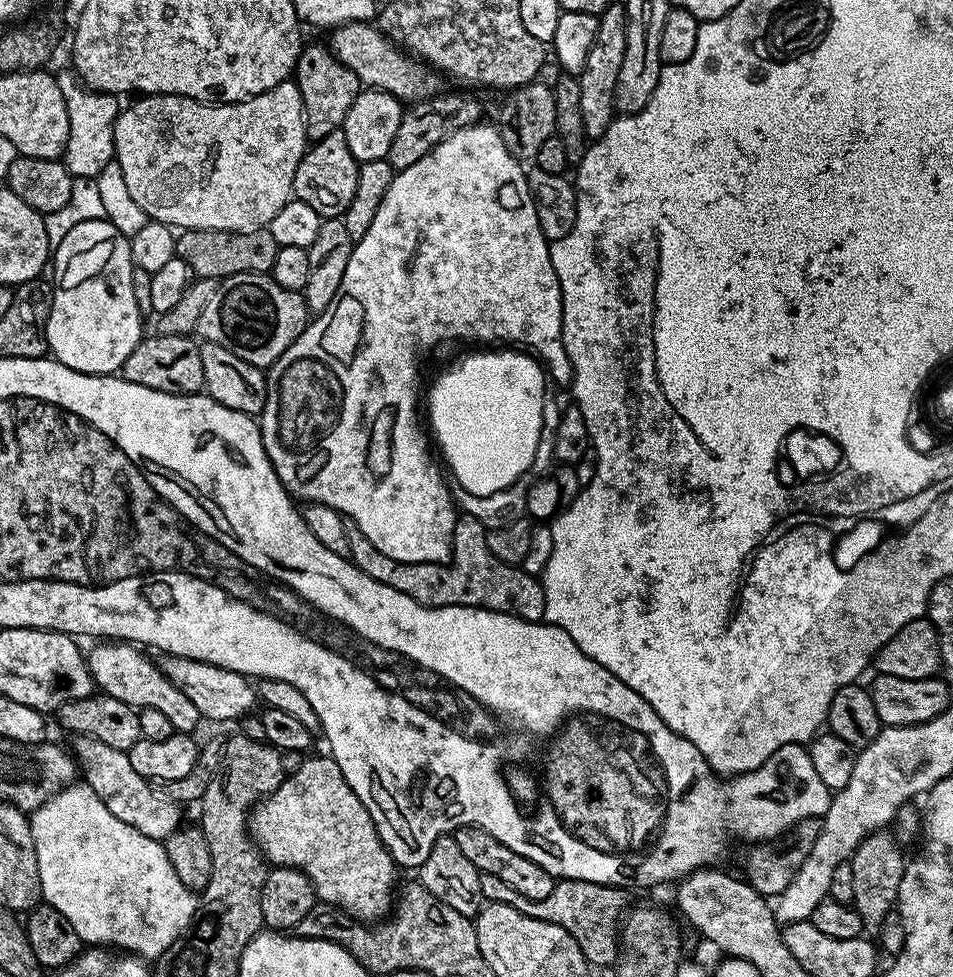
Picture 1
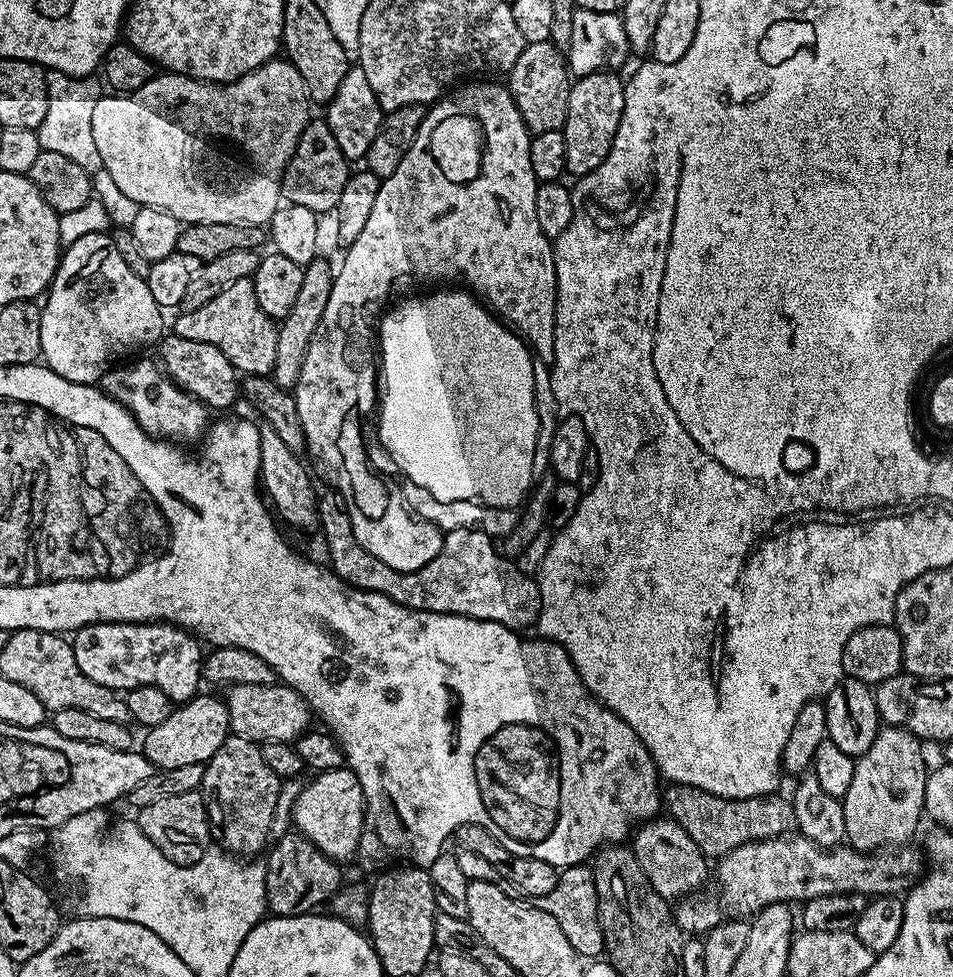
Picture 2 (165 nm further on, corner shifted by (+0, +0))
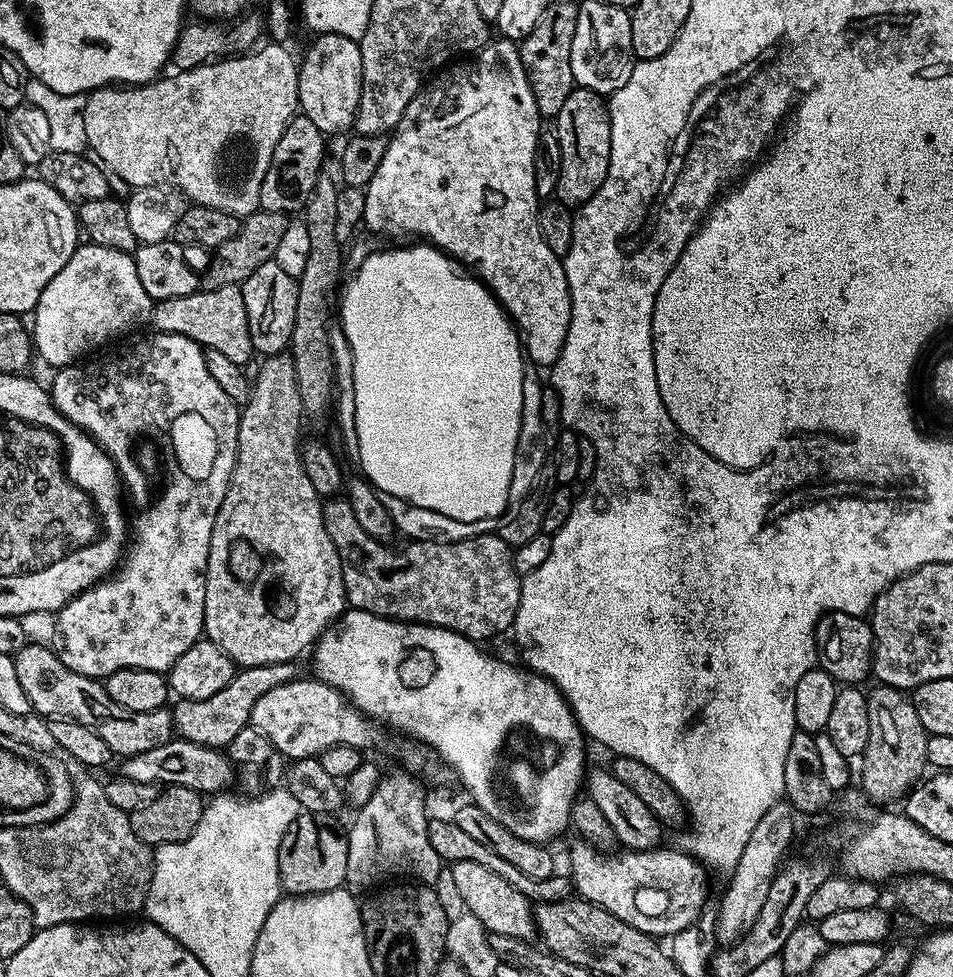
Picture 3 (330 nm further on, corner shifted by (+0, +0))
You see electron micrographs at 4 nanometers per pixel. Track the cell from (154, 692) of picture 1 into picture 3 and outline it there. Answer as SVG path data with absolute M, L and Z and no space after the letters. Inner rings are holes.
M155 330L149 333L149 336L140 336L137 340L122 345L117 352L105 351L100 354L105 356L84 358L75 364L67 364L65 368L55 369L56 377L53 378L52 384L50 383L50 395L57 410L80 431L88 433L112 457L122 481L123 491L126 493L127 503L130 508L132 503L133 508L133 512L132 508L130 512L131 543L127 545L118 567L99 584L93 584L91 588L78 594L70 602L66 602L66 606L62 606L54 616L56 629L52 632L52 640L50 639L52 651L56 653L62 666L70 666L74 674L93 678L107 678L110 674L127 668L167 673L168 669L174 666L174 662L178 662L178 658L182 658L182 654L186 654L186 650L190 650L190 646L194 646L194 642L201 639L204 631L210 534L214 530L214 518L218 514L218 506L222 506L222 498L226 498L226 486L230 482L230 474L234 470L236 461L241 409L229 398L226 390L222 390L222 386L214 382L210 370L206 370L205 349L201 348L198 342L182 334L166 334Z

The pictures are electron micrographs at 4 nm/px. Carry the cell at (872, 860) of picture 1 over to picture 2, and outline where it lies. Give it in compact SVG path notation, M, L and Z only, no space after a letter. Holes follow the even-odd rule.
M881 727L874 746L856 760L850 790L842 798L845 839L849 847L872 852L909 845L923 821L924 795L930 764L924 761L925 745L905 728Z

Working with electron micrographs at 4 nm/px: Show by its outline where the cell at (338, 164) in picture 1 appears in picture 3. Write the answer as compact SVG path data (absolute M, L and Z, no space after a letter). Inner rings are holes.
M303 114L293 116L292 120L282 130L282 138L278 138L278 146L274 146L274 158L270 158L270 166L266 170L266 178L262 178L262 194L260 208L266 212L281 212L285 214L303 213L306 202L322 175L320 168L324 164L325 133L310 122Z

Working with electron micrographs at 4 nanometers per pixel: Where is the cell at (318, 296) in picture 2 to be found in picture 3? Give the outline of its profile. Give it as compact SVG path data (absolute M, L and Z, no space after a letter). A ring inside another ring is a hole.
M291 355L265 356L259 361L260 369L254 372L252 393L242 405L240 425L238 426L238 446L234 470L230 474L230 482L226 486L226 498L222 498L222 506L218 506L218 514L214 518L214 530L210 534L210 554L206 570L206 606L204 607L203 635L214 642L240 668L253 668L267 664L286 664L295 661L304 651L315 645L323 632L327 632L346 611L344 599L344 583L342 582L342 562L338 562L338 550L334 550L334 542L330 542L330 534L326 534L326 526L322 522L324 506L322 498L310 486L310 478L306 478L306 470L300 461L302 435L300 424L304 420L302 398L298 398L298 378L294 375L294 362Z

